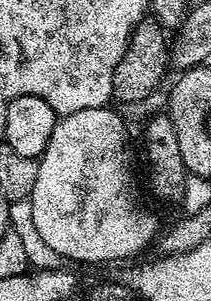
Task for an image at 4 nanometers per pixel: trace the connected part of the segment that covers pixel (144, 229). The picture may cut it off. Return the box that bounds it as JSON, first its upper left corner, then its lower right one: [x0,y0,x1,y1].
[29,106,159,264]

